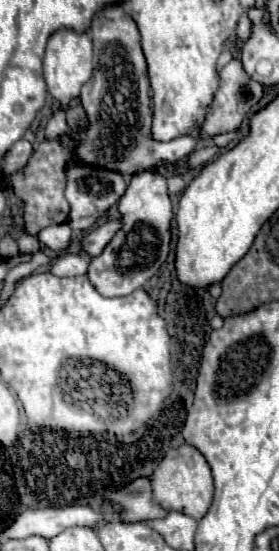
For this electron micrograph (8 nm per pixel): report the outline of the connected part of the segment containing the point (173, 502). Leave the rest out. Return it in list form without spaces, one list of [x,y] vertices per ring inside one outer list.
[[[185,443],[177,449],[171,449],[163,457],[159,467],[151,475],[151,489],[153,489],[153,501],[157,505],[161,505],[167,511],[185,513],[185,515],[193,517],[195,521],[199,521],[207,513],[207,509],[211,505],[211,499],[213,499],[211,469],[209,469],[205,457],[199,451]]]

